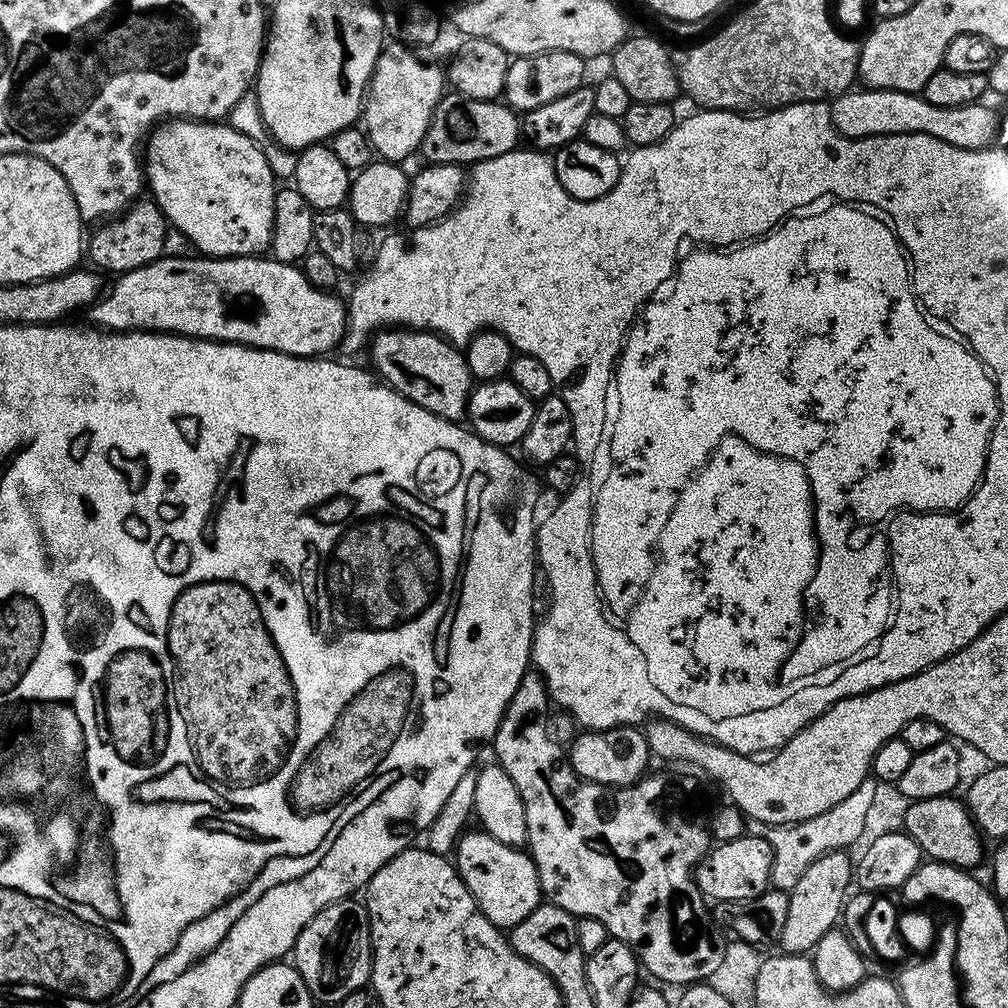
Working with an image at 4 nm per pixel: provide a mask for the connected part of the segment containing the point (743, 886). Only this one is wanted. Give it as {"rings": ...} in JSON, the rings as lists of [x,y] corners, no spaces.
{"rings":[[[746,834],[734,842],[716,844],[709,851],[708,855],[696,865],[694,879],[696,885],[700,887],[700,893],[709,901],[748,900],[747,902],[755,902],[762,893],[769,891],[770,888],[772,879],[772,848],[768,845],[768,841],[764,839],[763,835],[760,834],[756,834],[756,836]]]}

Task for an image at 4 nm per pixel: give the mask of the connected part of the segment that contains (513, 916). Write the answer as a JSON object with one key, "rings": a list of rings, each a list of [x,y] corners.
{"rings":[[[468,830],[456,841],[454,863],[474,902],[501,930],[511,930],[542,902],[538,870],[527,851],[498,842],[489,832]]]}

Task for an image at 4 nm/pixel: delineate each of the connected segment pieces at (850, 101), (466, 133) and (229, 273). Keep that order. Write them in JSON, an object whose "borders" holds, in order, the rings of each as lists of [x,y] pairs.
{"borders":[[[[864,88],[849,90],[831,101],[832,125],[843,136],[852,140],[866,138],[867,136],[893,136],[894,134],[930,134],[930,138],[938,138],[948,142],[950,146],[958,146],[962,150],[982,150],[991,148],[997,143],[996,135],[1000,132],[1000,120],[992,108],[987,108],[987,103],[977,102],[966,106],[930,106],[923,95],[914,92],[899,92],[898,90],[878,90],[877,88]]],[[[448,94],[432,115],[428,133],[424,135],[422,153],[428,164],[471,166],[514,151],[521,143],[520,132],[522,136],[521,117],[507,103],[469,100],[459,94]]],[[[189,254],[186,256],[163,255],[159,260],[150,262],[141,268],[135,268],[129,272],[115,277],[116,285],[102,296],[90,309],[91,323],[101,330],[109,332],[170,332],[178,336],[195,336],[202,340],[222,340],[225,344],[246,344],[249,348],[265,348],[271,352],[281,352],[291,356],[307,356],[320,358],[331,348],[334,350],[341,347],[342,333],[346,327],[346,304],[343,299],[332,296],[331,291],[315,288],[296,264],[287,264],[275,258],[258,256],[218,256],[209,258],[203,254]]]]}

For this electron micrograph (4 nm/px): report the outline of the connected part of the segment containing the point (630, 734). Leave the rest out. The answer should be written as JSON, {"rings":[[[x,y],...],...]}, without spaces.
{"rings":[[[639,727],[608,728],[605,732],[584,730],[579,734],[581,736],[573,742],[572,749],[567,749],[566,759],[572,765],[574,774],[579,776],[581,780],[590,784],[601,784],[604,788],[630,788],[649,771],[647,769],[648,760],[650,761],[648,743]]]}

